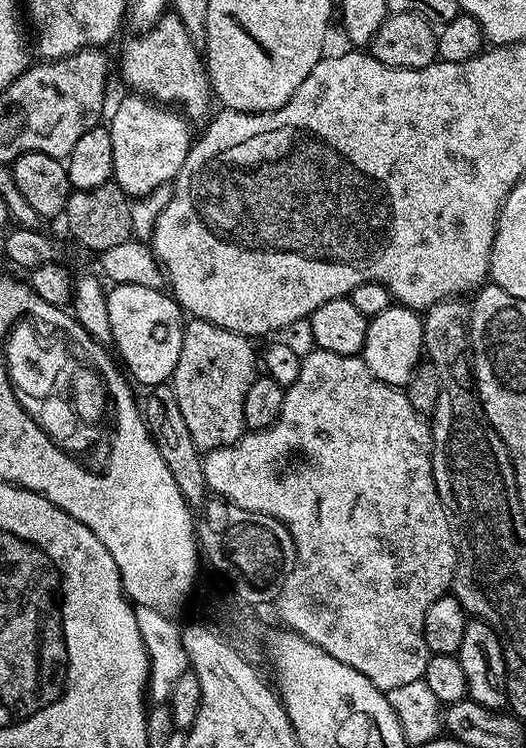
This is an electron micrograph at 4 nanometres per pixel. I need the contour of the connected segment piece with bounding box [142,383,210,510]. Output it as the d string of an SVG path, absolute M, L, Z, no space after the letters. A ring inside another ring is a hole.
M171 383L157 384L147 389L148 397L143 397L142 411L144 420L148 423L148 433L158 446L158 454L162 454L162 462L166 462L170 474L174 474L174 483L186 498L188 507L200 510L204 507L205 500L210 493L201 449L196 447L194 438L190 438L190 430L186 430L186 418L182 418L182 410L178 406L178 398L174 394Z

